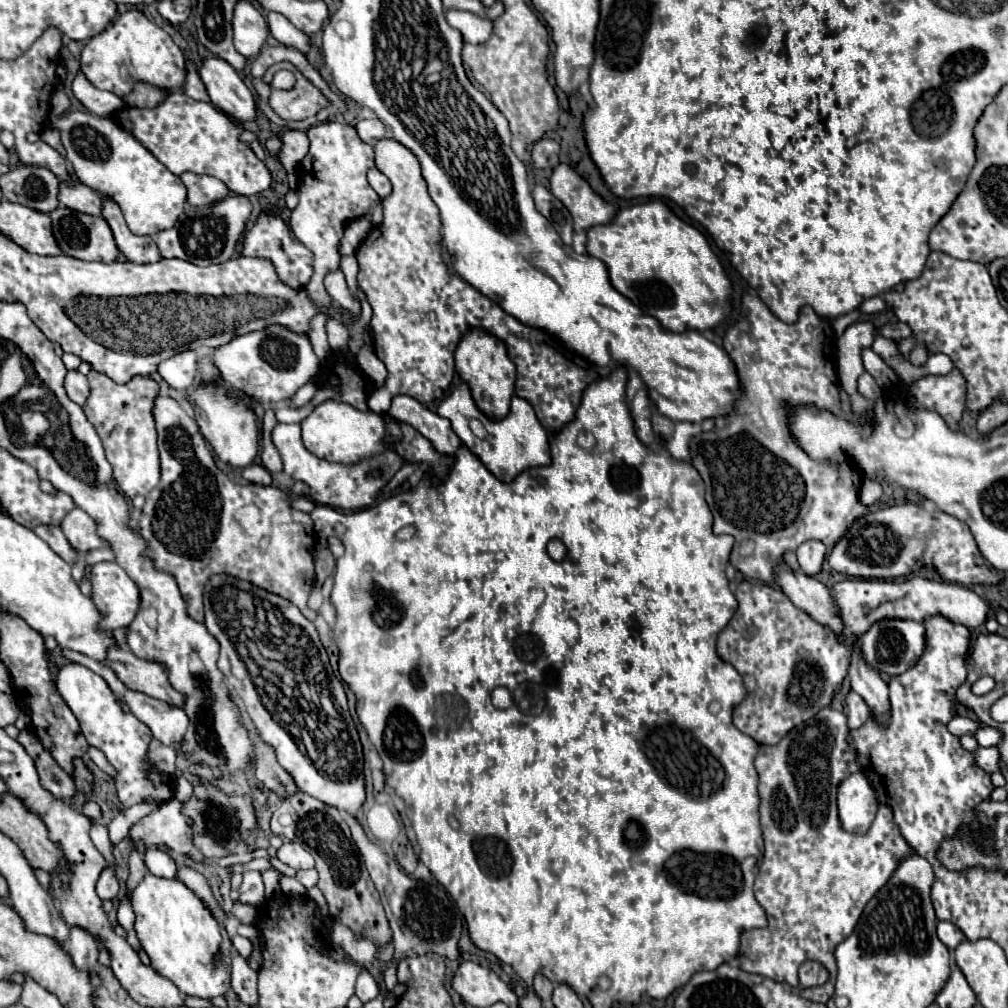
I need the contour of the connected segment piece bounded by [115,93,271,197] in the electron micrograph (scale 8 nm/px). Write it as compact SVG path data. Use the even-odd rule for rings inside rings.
M173 93L155 109L125 107L115 115L115 121L175 175L185 171L211 175L221 179L231 193L245 197L265 191L271 183L271 173L265 163L255 157L249 145L239 141L241 129L229 115L211 103L201 103L183 93Z

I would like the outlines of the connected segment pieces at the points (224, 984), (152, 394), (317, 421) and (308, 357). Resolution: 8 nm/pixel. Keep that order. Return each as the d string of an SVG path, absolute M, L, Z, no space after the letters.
M145 873L133 891L131 905L137 915L137 939L159 975L173 981L181 993L191 997L213 999L229 991L231 939L191 889L177 878L161 879Z
M89 371L87 377L91 395L83 405L83 411L101 437L107 461L113 467L113 479L117 483L117 489L129 499L133 499L135 495L147 497L161 477L157 431L153 421L153 403L159 395L159 383L151 377L137 375L129 383L119 385L97 371Z
M329 399L329 401L323 401L321 405L317 405L301 421L303 443L305 443L307 451L317 455L319 459L327 459L331 463L353 465L357 461L379 455L387 449L387 443L385 443L387 421L391 421L387 415L377 415L373 411L359 411L347 403Z
M279 325L235 337L227 345L217 347L213 363L229 387L249 395L263 405L291 399L295 391L319 371L319 359L311 349L309 337L297 335Z

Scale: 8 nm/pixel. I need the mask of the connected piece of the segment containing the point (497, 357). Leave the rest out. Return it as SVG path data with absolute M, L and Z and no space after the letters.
M471 329L461 339L455 351L455 371L459 373L463 383L469 385L471 397L481 413L485 413L493 421L499 421L509 413L509 403L515 391L515 365L509 359L503 341L481 329Z

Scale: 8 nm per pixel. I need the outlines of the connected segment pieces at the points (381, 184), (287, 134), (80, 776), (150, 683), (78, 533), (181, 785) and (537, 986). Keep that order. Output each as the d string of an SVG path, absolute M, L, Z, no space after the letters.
M375 167L369 169L367 181L369 181L369 185L375 189L375 193L377 193L381 199L387 197L387 195L391 193L391 181L389 181L381 171L377 171Z
M283 131L277 135L281 141L281 149L277 151L277 161L285 167L285 171L293 173L299 161L307 155L309 139L303 131Z
M75 759L75 771L73 771L73 779L75 779L75 785L77 785L77 791L79 793L85 793L85 791L91 791L91 773L89 769L85 767L85 763L81 759Z
M113 647L107 655L105 665L111 667L129 689L141 691L149 697L155 697L155 699L175 705L179 709L185 707L187 697L171 687L171 683L167 679L167 669L161 663L139 659L131 651Z
M75 507L61 523L61 529L67 537L67 541L79 551L87 553L89 549L101 549L109 547L105 539L97 535L97 523L79 507Z
M177 777L177 779L175 779L175 797L177 797L179 801L187 801L191 795L193 795L191 783L189 783L187 779L183 779L183 777Z
M535 975L535 981L533 981L533 989L535 993L539 995L539 999L543 1003L549 1003L551 1001L551 993L553 993L553 983L545 977L545 975Z

